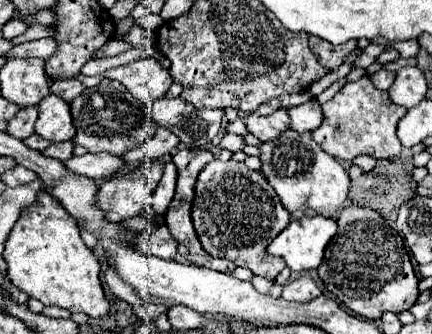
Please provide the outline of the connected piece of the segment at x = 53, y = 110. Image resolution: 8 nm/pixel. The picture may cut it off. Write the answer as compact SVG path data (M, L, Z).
M51 93L39 103L39 119L35 125L35 133L51 143L71 141L75 137L69 105L61 97Z

